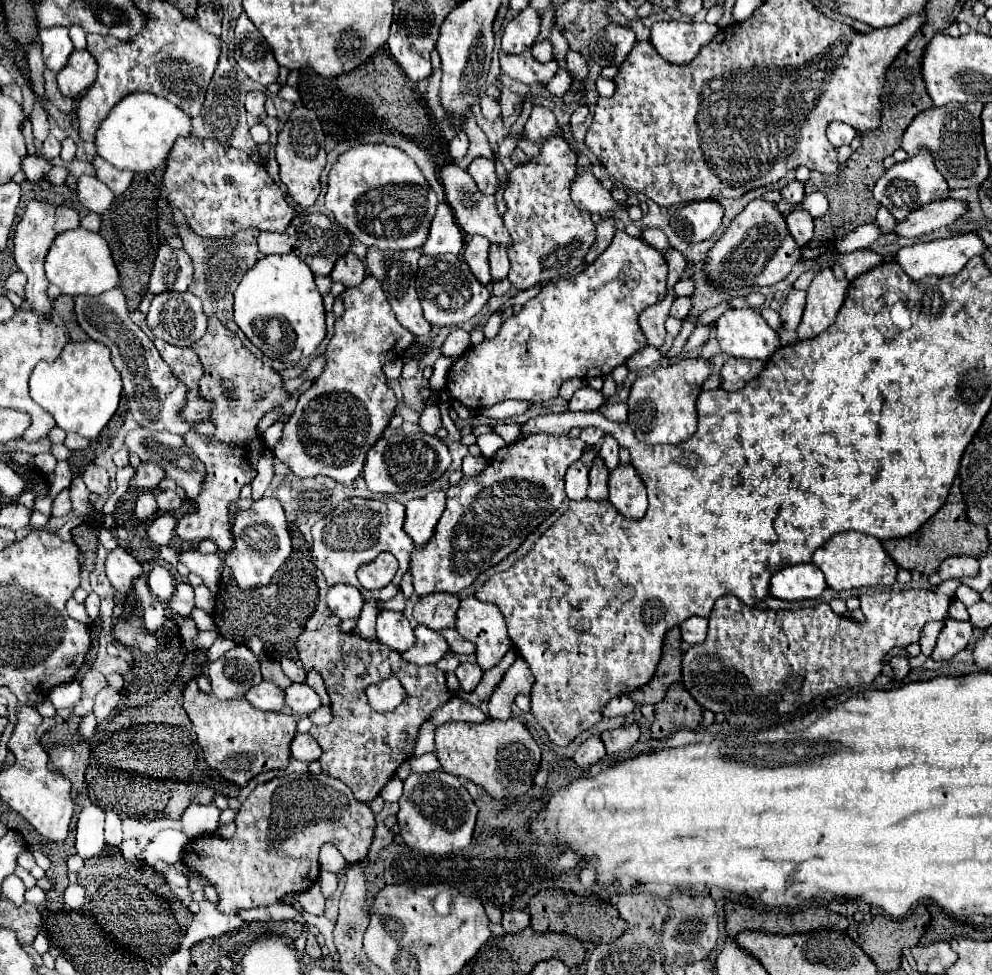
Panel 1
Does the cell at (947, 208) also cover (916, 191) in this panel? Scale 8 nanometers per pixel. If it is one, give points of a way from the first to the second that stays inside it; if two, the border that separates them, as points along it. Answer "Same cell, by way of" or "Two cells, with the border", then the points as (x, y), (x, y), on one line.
Two cells, with the border (897, 223), (905, 221), (908, 215), (912, 211), (916, 211), (917, 208), (925, 207), (928, 203), (932, 203), (932, 201), (947, 199), (950, 196)

